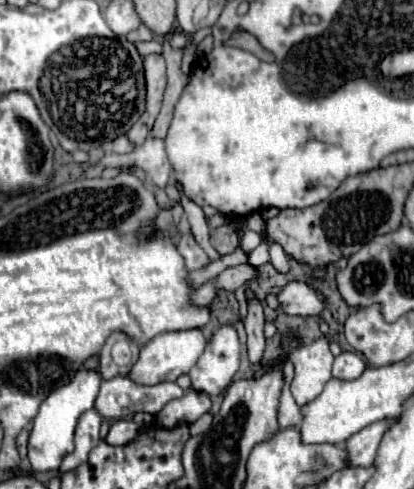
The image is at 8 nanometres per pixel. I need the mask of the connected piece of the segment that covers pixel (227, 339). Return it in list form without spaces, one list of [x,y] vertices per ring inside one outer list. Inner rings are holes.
[[[233,318],[229,322],[225,322],[215,334],[213,338],[209,340],[205,352],[199,356],[197,364],[189,370],[189,378],[191,378],[191,390],[195,392],[201,392],[201,394],[207,394],[207,396],[217,396],[221,394],[223,390],[227,390],[227,386],[231,384],[235,372],[239,370],[239,334],[237,334],[237,328],[235,328],[235,320],[239,318]]]

